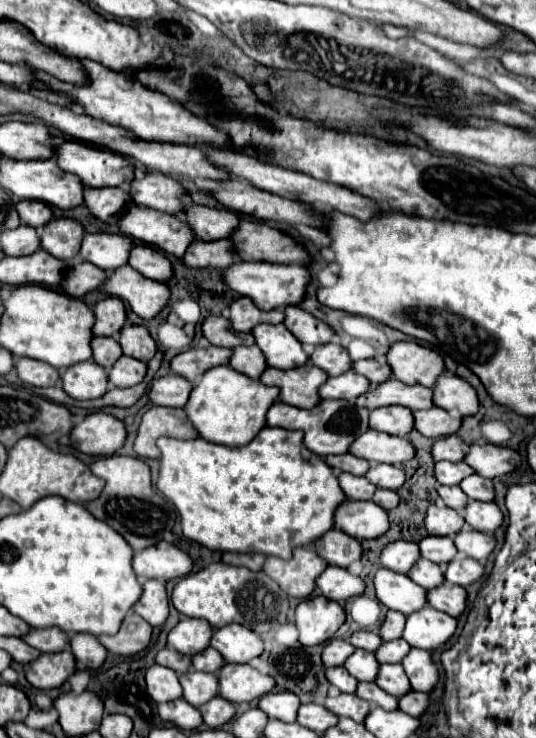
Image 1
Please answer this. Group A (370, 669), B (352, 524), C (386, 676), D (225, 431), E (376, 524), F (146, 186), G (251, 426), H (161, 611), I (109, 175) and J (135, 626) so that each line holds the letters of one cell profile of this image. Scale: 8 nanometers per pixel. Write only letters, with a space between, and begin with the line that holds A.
A
B E
C
D G
F
H
I
J

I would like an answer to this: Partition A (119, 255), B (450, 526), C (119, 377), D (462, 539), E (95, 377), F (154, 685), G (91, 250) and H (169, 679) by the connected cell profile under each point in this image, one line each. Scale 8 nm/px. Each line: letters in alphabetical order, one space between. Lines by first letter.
A G
B
C
D
E
F H

